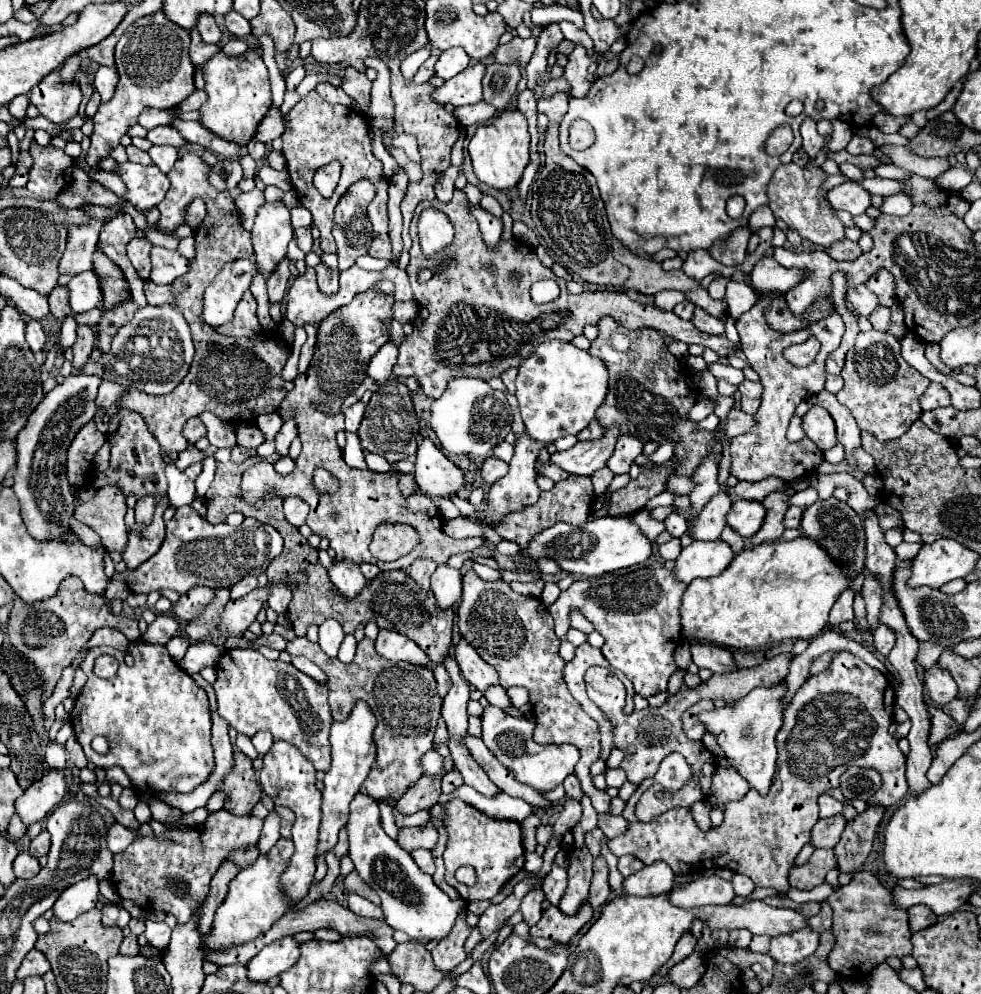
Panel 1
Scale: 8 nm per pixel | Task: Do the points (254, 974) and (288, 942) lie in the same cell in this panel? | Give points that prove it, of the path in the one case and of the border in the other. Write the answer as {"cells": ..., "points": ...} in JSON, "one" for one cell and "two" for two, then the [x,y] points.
{"cells":"one","points":[[271,967]]}

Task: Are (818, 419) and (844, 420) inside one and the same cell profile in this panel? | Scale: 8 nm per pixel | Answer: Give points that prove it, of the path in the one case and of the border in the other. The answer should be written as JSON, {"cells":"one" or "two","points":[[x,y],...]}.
{"cells":"two","points":[[812,404],[824,407],[824,410],[827,410],[831,414],[831,417],[833,418],[833,421],[836,425],[838,442]]}

